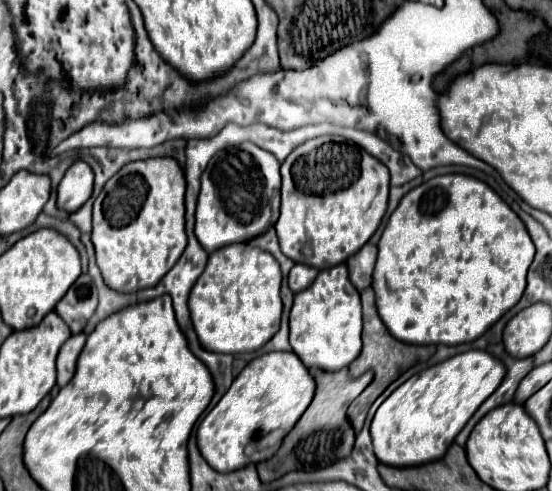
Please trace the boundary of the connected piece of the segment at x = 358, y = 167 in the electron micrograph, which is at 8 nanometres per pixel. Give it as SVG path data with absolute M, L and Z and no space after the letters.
M323 135L305 141L301 147L295 147L295 151L291 151L281 165L281 177L280 216L275 229L283 255L295 263L305 263L315 269L329 269L345 263L347 257L357 253L371 239L387 211L389 169L365 149L343 137Z

